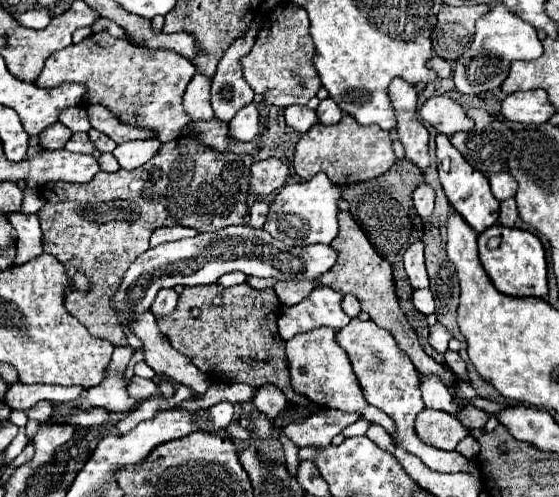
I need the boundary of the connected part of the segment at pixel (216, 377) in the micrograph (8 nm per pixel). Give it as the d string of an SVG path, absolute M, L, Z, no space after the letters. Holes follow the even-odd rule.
M250 284L222 288L210 286L186 286L178 296L178 306L170 316L156 316L158 328L168 336L170 344L192 360L196 368L206 372L212 384L242 382L252 388L274 384L284 390L284 396L294 406L306 406L310 412L318 412L316 404L310 404L304 396L298 396L290 388L290 372L284 356L284 340L278 334L276 320L280 316L280 304L272 288L254 290ZM192 308L200 310L200 316L192 316ZM244 358L256 358L262 366L250 366Z

